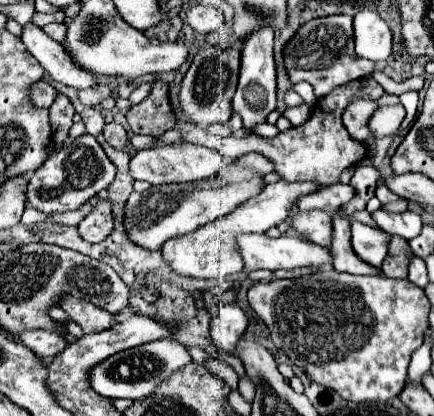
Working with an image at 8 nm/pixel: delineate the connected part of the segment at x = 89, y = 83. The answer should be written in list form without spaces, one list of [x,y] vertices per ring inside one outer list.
[[[28,23],[24,27],[22,41],[28,47],[28,51],[38,59],[38,63],[50,73],[54,81],[74,89],[90,89],[98,85],[98,79],[94,73],[88,73],[86,69],[76,67],[72,61],[72,55],[66,53],[64,45],[50,39],[34,23]]]

